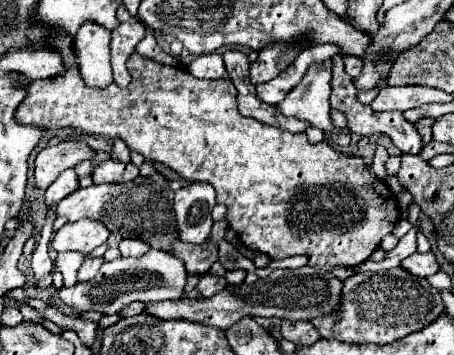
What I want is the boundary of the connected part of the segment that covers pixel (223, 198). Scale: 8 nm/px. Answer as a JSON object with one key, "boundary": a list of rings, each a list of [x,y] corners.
{"boundary":[[[54,31],[50,33],[48,37],[48,45],[52,45],[56,51],[62,53],[62,59],[64,63],[68,65],[66,73],[64,75],[58,75],[54,79],[46,79],[46,81],[38,81],[38,83],[32,83],[28,87],[28,95],[26,99],[22,101],[22,107],[18,107],[18,115],[16,119],[24,125],[36,125],[36,127],[46,127],[46,131],[52,131],[52,129],[60,129],[60,127],[74,127],[74,129],[80,129],[80,131],[86,131],[90,135],[96,135],[96,137],[104,137],[104,139],[124,139],[128,143],[128,147],[132,151],[138,151],[144,155],[146,161],[158,161],[158,163],[164,163],[168,165],[170,169],[174,169],[184,181],[202,181],[202,183],[210,183],[214,189],[216,189],[216,201],[218,203],[224,203],[228,213],[226,213],[226,221],[230,225],[230,229],[238,235],[238,239],[244,243],[244,247],[256,251],[256,253],[264,253],[268,259],[286,259],[286,257],[292,257],[292,255],[306,255],[308,257],[308,265],[314,267],[314,269],[324,269],[324,271],[332,271],[334,267],[356,267],[360,263],[364,263],[380,245],[382,237],[392,233],[394,231],[394,225],[400,217],[400,209],[398,209],[398,203],[396,203],[396,197],[394,193],[388,189],[388,185],[374,177],[366,163],[362,161],[362,157],[352,157],[348,153],[340,153],[336,149],[332,149],[326,141],[320,141],[316,145],[312,145],[306,137],[306,133],[300,133],[300,135],[294,135],[294,133],[288,133],[288,131],[282,131],[278,127],[270,127],[270,125],[264,125],[264,123],[258,123],[256,119],[246,119],[244,115],[238,115],[238,107],[234,103],[234,85],[228,81],[228,79],[220,79],[220,81],[202,81],[202,79],[196,79],[194,75],[190,75],[188,71],[184,69],[178,69],[178,67],[170,67],[170,65],[162,65],[162,63],[156,63],[152,59],[146,59],[146,57],[140,57],[138,53],[132,53],[132,57],[128,59],[128,71],[132,75],[132,81],[126,89],[120,89],[118,85],[108,85],[106,89],[102,91],[92,91],[92,87],[86,87],[84,85],[84,79],[76,67],[76,59],[74,59],[74,51],[72,51],[72,41],[68,35],[62,35],[62,31]]]}

